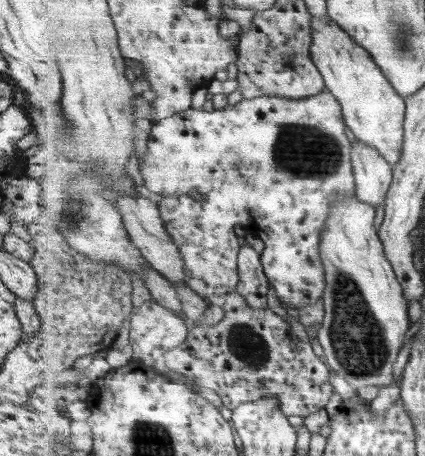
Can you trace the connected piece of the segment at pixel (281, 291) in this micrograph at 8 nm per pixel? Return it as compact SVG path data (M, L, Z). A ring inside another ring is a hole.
M327 88L307 99L259 96L242 98L222 110L206 112L189 108L152 124L140 172L146 188L163 196L158 201L160 216L187 262L186 284L205 298L237 290L241 243L234 228L244 224L247 232L263 243L260 259L278 299L297 310L319 302L327 290L320 237L330 209L339 200L357 194L353 143L346 134L346 126L342 105ZM194 190L201 195L200 200L186 195ZM214 190L228 190L228 205L222 210L214 208ZM244 210L250 210L252 218L246 220Z

